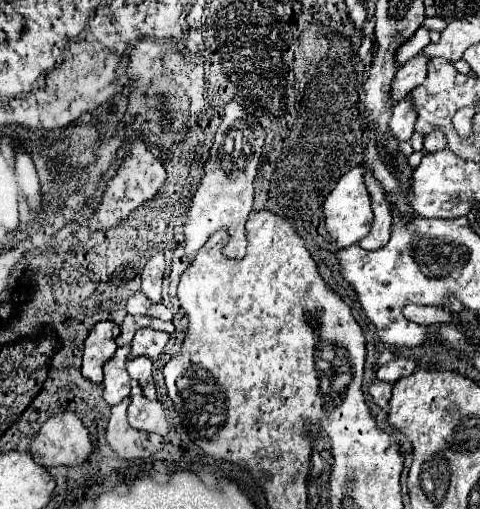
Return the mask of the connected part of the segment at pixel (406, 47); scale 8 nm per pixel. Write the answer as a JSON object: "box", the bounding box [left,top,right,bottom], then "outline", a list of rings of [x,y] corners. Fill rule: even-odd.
{"box":[396,26,430,66],"outline":[[[422,26],[406,44],[402,44],[402,48],[398,48],[398,54],[396,54],[398,66],[402,66],[408,58],[412,58],[418,52],[422,52],[428,44],[430,44],[430,28]]]}

